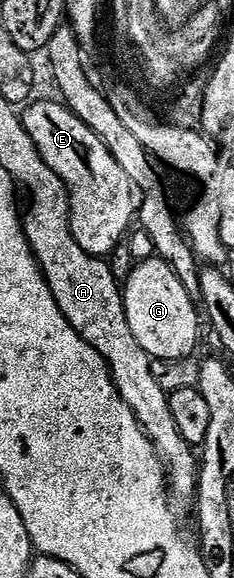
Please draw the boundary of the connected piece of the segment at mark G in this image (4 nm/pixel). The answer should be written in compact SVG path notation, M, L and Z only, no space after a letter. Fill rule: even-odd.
M154 258L134 263L132 267L133 273L123 280L125 309L127 322L131 322L131 334L135 334L139 346L143 346L143 350L147 350L153 360L190 359L196 353L193 351L201 336L201 324L203 328L195 300L188 296L175 270L167 261Z

